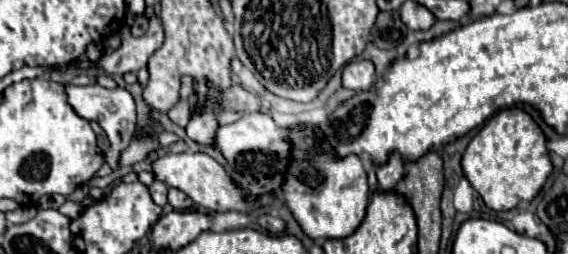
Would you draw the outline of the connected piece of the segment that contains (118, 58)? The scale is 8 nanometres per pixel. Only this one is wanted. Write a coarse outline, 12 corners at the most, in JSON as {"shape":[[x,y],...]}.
{"shape":[[163,24],[133,38],[121,30],[121,48],[97,62],[109,74],[137,72],[163,46]]}

